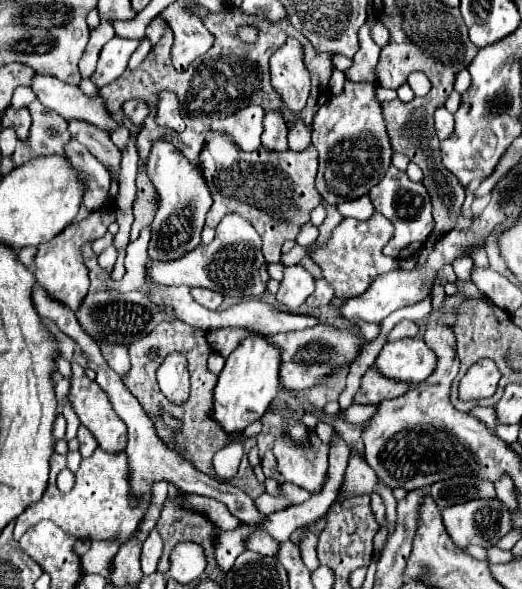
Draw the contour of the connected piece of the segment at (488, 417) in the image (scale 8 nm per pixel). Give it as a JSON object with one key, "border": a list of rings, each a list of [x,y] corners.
{"border":[[[476,406],[470,414],[474,414],[476,418],[482,418],[482,422],[484,422],[490,430],[494,430],[494,426],[498,424],[498,418],[496,418],[494,412],[496,412],[496,410],[492,410],[492,408],[480,408],[480,406]]]}

